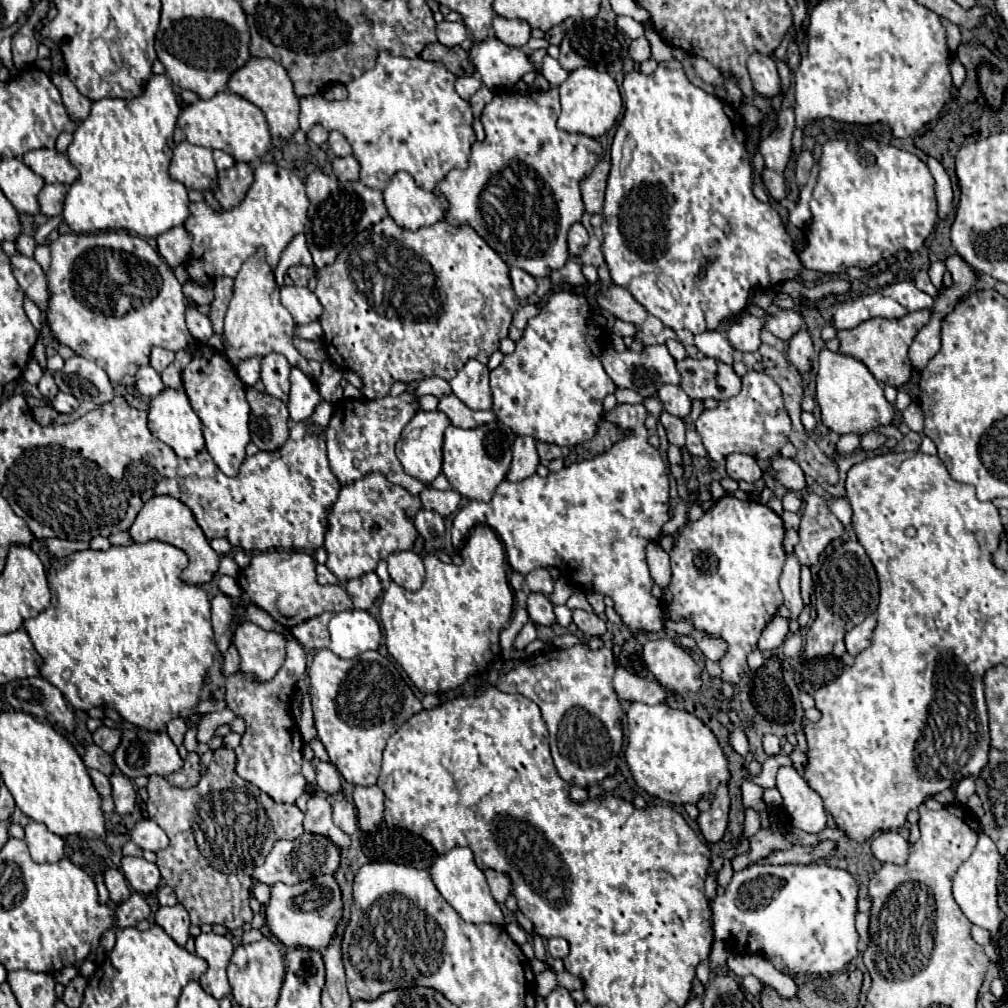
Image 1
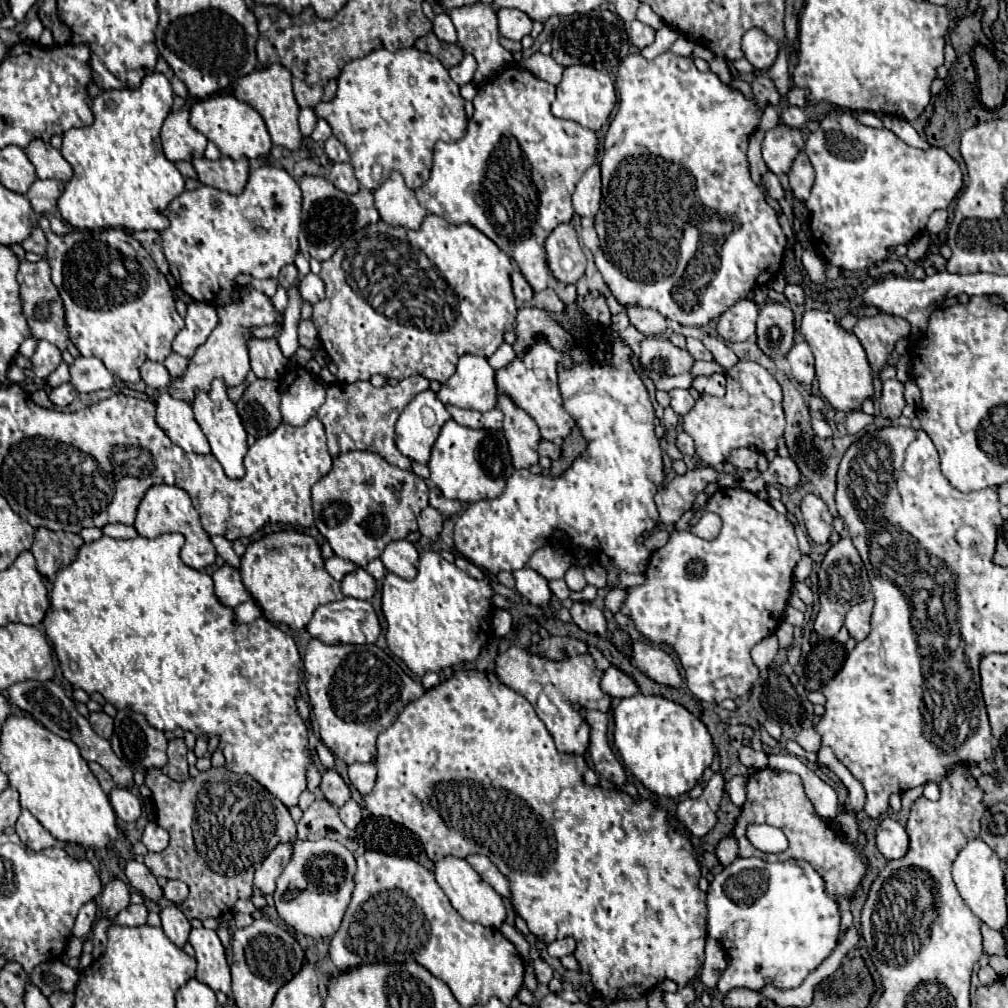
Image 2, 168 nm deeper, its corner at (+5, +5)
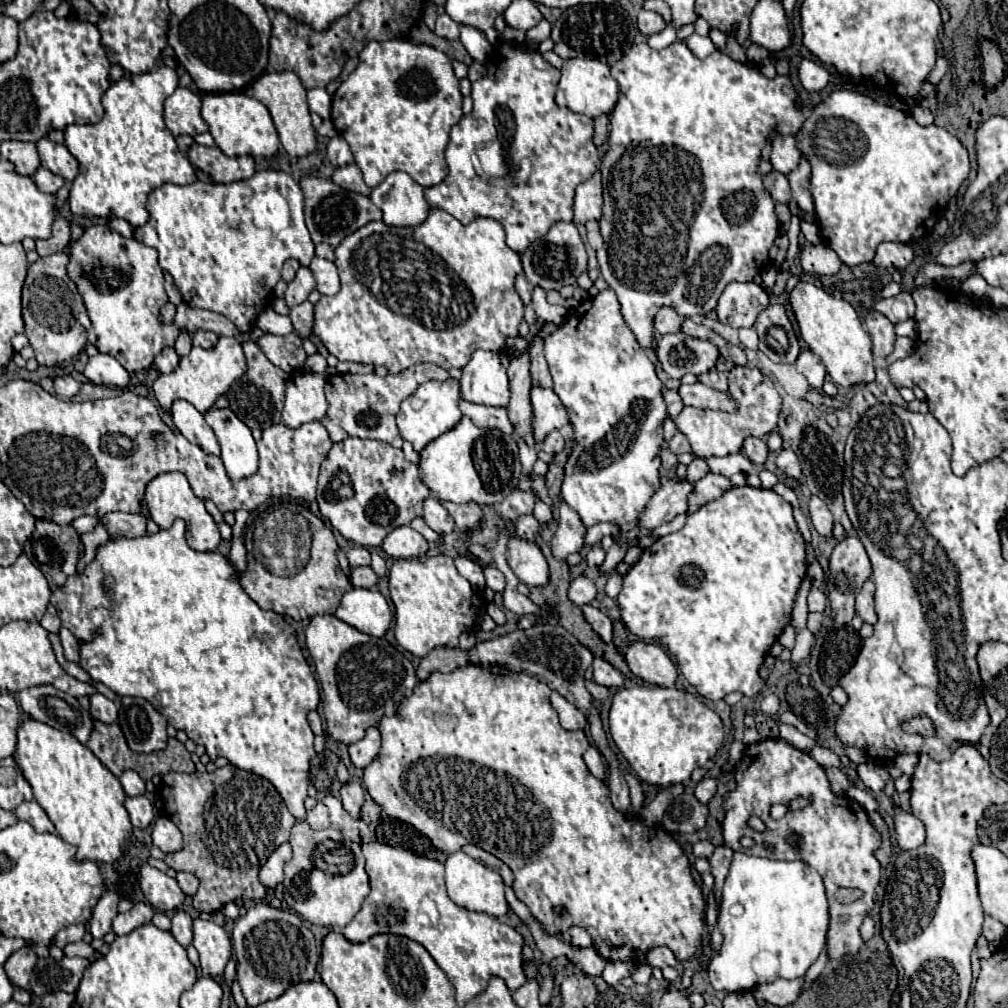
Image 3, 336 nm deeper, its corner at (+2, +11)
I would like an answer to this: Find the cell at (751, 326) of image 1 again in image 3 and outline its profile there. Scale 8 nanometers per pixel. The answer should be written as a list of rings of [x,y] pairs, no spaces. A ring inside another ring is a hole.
[[[730,282],[718,300],[716,312],[726,326],[750,328],[768,304],[766,290],[756,282]]]

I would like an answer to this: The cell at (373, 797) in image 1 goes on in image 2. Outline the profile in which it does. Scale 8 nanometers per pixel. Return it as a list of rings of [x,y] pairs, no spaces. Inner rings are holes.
[[[351,764],[349,766],[349,780],[363,798],[371,794],[375,786],[375,776],[377,776],[375,764]]]

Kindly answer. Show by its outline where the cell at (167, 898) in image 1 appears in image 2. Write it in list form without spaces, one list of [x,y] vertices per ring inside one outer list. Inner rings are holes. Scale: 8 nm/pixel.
[[[169,880],[167,886],[163,888],[163,896],[167,900],[171,900],[173,904],[181,904],[187,898],[187,894],[189,894],[189,888],[181,880]]]

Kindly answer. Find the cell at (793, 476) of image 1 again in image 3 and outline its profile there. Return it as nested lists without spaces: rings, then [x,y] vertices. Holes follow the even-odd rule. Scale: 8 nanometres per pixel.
[[[782,448],[782,450],[778,452],[776,466],[778,466],[780,472],[784,472],[786,476],[796,478],[796,480],[798,480],[800,474],[802,474],[802,470],[800,470],[800,460],[798,460],[798,456],[796,456],[790,448]]]

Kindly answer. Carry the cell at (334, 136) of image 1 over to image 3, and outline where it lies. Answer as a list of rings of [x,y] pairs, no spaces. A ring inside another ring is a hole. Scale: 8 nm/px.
[[[334,136],[330,140],[330,144],[328,144],[328,158],[330,158],[330,162],[332,162],[334,168],[354,164],[354,158],[352,158],[352,152],[350,152],[346,140],[340,138],[340,136]]]

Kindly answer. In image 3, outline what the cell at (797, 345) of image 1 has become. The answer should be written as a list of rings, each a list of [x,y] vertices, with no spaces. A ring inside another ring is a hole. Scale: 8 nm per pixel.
[[[810,350],[800,352],[798,362],[796,362],[796,370],[806,376],[810,388],[816,388],[816,390],[822,388],[824,376],[826,376],[826,368],[824,368],[824,364],[820,362],[820,358],[814,352],[810,352]]]

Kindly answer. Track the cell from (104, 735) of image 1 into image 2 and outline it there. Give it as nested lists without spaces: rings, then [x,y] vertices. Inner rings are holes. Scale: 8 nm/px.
[[[95,712],[89,716],[89,724],[93,726],[93,730],[103,736],[103,738],[111,738],[111,732],[113,732],[113,720],[105,714],[105,712]]]

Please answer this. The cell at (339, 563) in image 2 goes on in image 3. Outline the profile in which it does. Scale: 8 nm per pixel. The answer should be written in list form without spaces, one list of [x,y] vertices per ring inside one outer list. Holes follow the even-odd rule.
[[[352,546],[348,550],[348,562],[350,562],[352,568],[368,566],[370,564],[370,550],[364,548],[364,546]]]

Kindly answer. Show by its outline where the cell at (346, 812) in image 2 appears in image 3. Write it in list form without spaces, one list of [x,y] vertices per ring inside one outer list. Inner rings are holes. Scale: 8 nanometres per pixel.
[[[366,802],[362,808],[362,820],[368,825],[377,825],[381,820],[382,808],[376,802]]]

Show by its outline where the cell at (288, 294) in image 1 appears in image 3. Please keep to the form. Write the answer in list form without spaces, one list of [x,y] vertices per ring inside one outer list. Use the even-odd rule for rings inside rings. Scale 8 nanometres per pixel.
[[[316,256],[310,264],[310,268],[314,270],[314,278],[316,278],[316,290],[320,290],[320,294],[324,296],[334,296],[340,290],[340,278],[338,278],[338,268],[332,260],[320,258]]]

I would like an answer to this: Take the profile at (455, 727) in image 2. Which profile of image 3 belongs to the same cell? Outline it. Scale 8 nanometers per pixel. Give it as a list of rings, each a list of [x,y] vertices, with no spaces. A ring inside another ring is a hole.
[[[464,666],[458,668],[450,674],[434,672],[426,680],[422,680],[414,692],[404,698],[396,710],[394,716],[384,716],[378,724],[380,734],[382,734],[382,748],[378,756],[364,768],[364,786],[368,794],[378,802],[384,812],[392,818],[398,818],[406,824],[412,824],[416,830],[426,834],[432,844],[442,850],[444,854],[452,854],[460,850],[464,844],[474,844],[480,846],[482,850],[494,854],[500,858],[504,864],[508,864],[516,876],[514,880],[514,892],[516,898],[522,900],[530,912],[544,924],[544,930],[550,934],[550,924],[576,924],[582,926],[590,932],[594,946],[598,954],[604,960],[638,960],[642,954],[646,954],[648,948],[652,946],[668,946],[674,950],[678,960],[688,960],[696,956],[696,952],[702,946],[702,932],[704,932],[704,910],[706,910],[706,900],[702,890],[696,886],[690,868],[688,868],[688,858],[684,856],[682,848],[678,842],[662,828],[648,828],[644,826],[638,818],[626,818],[624,814],[618,814],[610,802],[610,790],[604,782],[594,778],[586,764],[582,754],[588,748],[588,738],[584,730],[564,730],[558,722],[558,714],[550,704],[550,688],[540,682],[538,678],[532,678],[522,672],[512,672],[502,666],[494,668],[482,668],[482,666]],[[554,906],[566,908],[564,916],[554,916]]]

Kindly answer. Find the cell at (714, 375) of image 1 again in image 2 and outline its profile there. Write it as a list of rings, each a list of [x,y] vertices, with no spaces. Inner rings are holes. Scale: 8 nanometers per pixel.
[[[711,374],[711,376],[697,376],[691,384],[699,394],[711,394],[721,398],[725,394],[725,376],[723,374]]]

